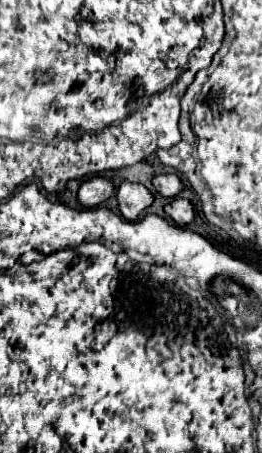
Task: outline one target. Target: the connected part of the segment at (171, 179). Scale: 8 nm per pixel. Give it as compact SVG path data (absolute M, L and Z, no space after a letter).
M161 174L153 178L153 186L165 198L175 198L183 190L183 182L177 174Z

